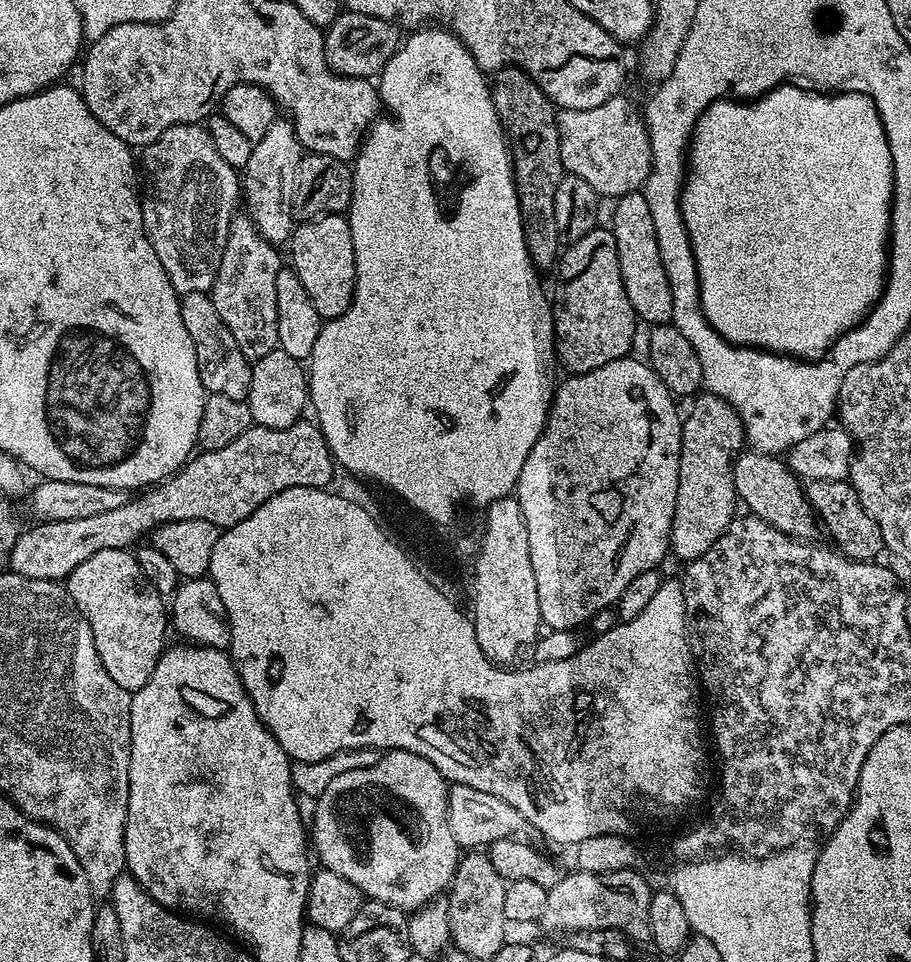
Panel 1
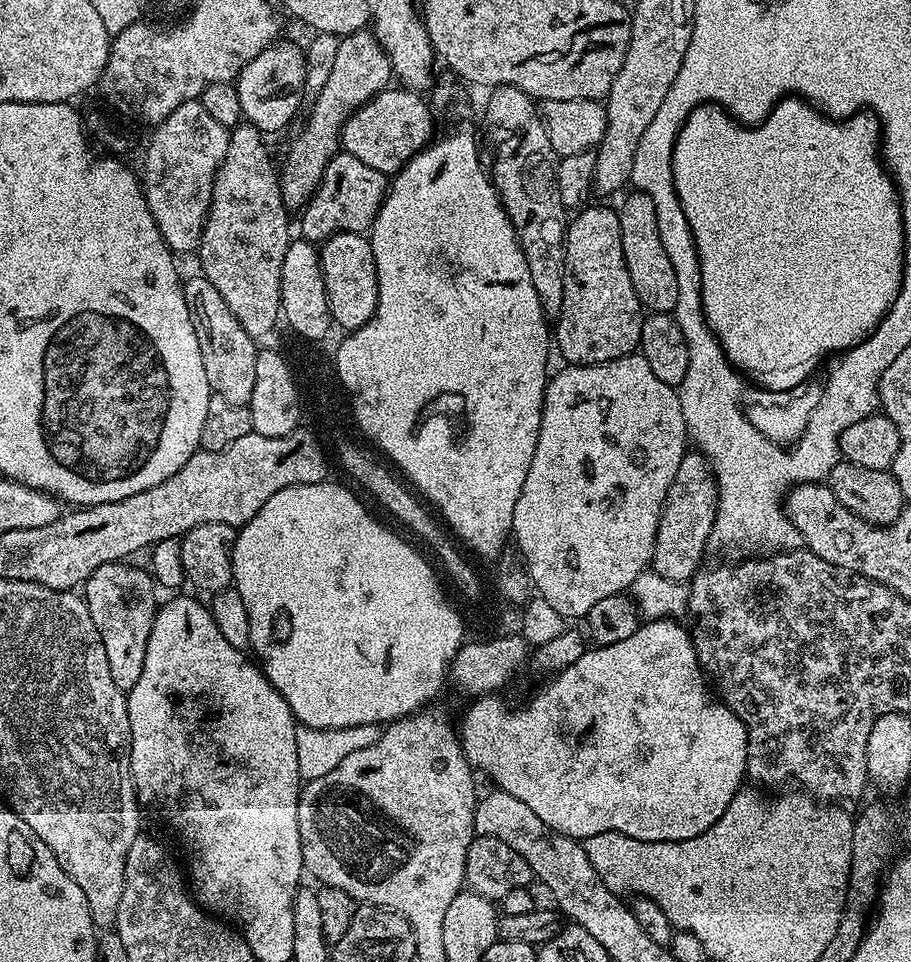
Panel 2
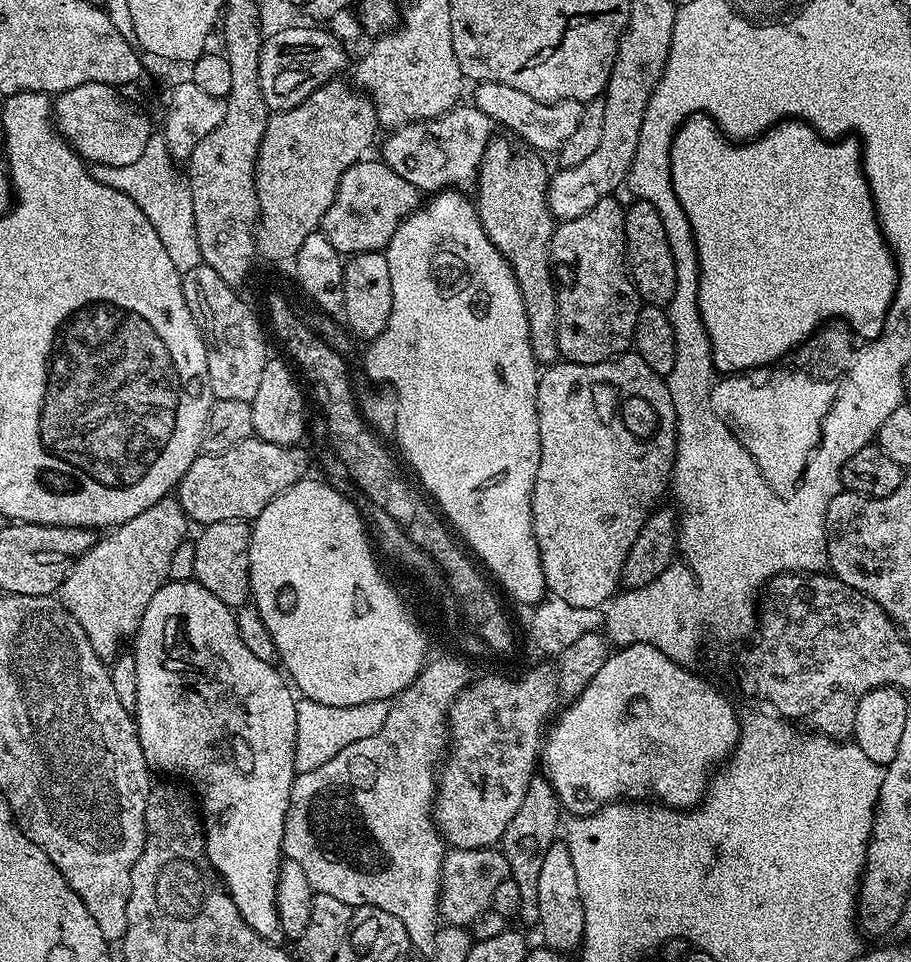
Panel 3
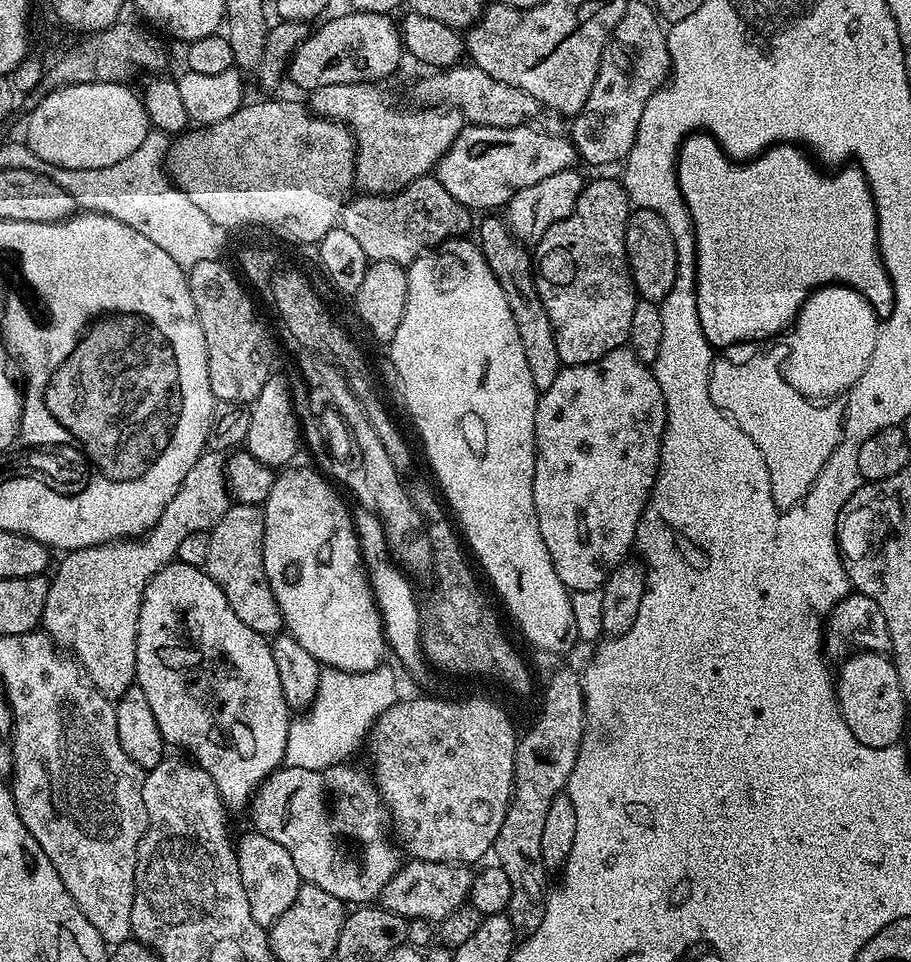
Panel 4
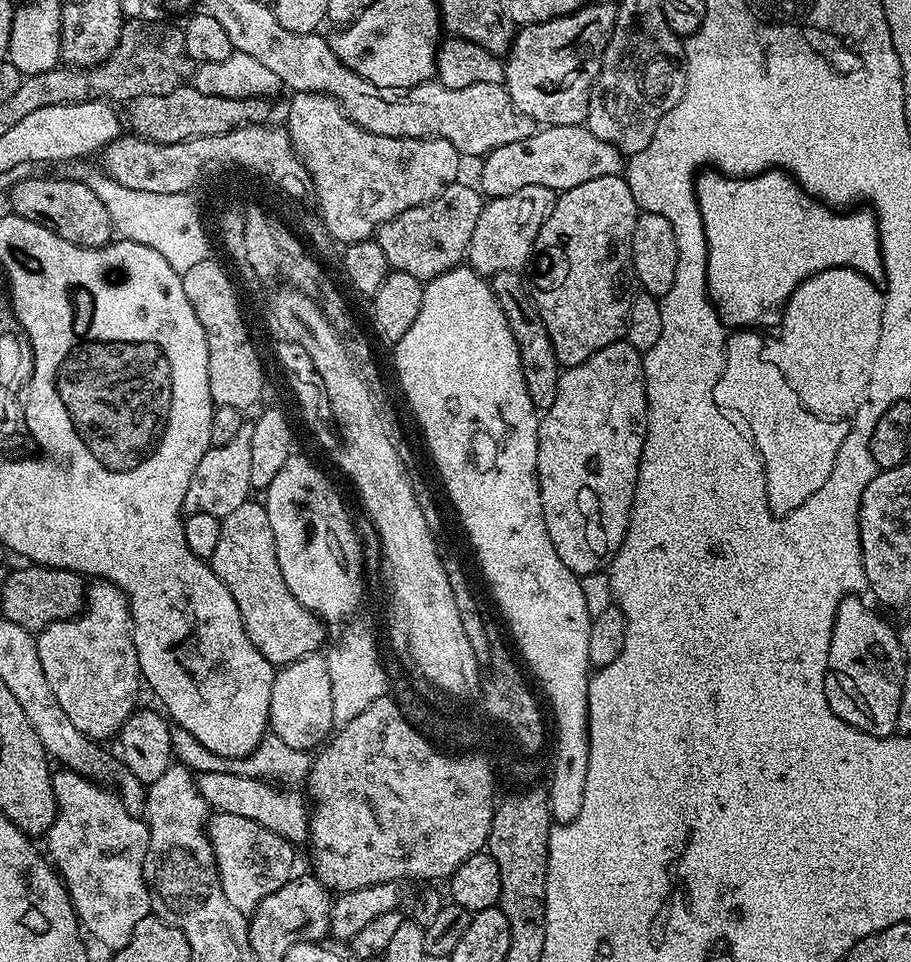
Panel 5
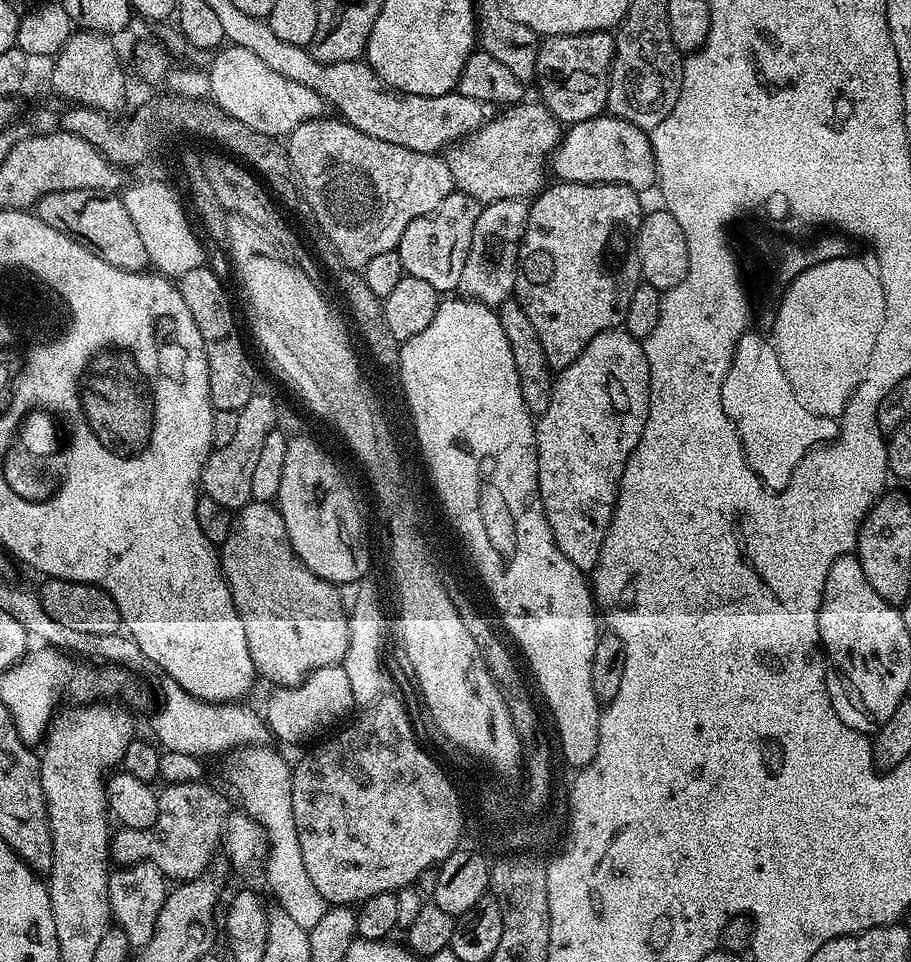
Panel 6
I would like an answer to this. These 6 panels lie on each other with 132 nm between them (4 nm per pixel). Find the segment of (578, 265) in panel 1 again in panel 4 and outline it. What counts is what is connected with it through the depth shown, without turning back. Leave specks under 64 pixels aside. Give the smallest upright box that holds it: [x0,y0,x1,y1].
[534,176,638,365]

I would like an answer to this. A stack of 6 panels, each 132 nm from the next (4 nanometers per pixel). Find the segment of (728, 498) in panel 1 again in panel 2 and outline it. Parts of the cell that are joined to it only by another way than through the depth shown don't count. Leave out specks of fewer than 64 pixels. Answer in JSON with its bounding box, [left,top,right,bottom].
[650,450,717,582]

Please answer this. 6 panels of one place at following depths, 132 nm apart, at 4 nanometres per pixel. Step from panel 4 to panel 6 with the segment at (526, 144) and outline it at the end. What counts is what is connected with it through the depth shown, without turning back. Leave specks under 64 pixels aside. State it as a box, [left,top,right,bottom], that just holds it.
[550,114,657,190]

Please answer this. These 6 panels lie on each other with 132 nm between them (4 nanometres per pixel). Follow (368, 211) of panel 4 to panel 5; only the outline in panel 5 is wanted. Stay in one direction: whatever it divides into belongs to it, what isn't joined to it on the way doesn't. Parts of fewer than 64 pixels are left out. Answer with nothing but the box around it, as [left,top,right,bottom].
[374,182,486,282]

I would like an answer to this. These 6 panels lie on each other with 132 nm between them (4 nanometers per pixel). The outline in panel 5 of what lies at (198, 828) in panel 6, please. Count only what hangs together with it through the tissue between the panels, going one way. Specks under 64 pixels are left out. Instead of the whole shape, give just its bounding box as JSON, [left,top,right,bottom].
[206,812,297,914]

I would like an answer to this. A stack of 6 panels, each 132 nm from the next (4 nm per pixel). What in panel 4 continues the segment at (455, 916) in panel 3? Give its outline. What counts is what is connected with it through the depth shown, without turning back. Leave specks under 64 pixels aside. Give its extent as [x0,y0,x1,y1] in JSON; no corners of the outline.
[378,859,473,922]

